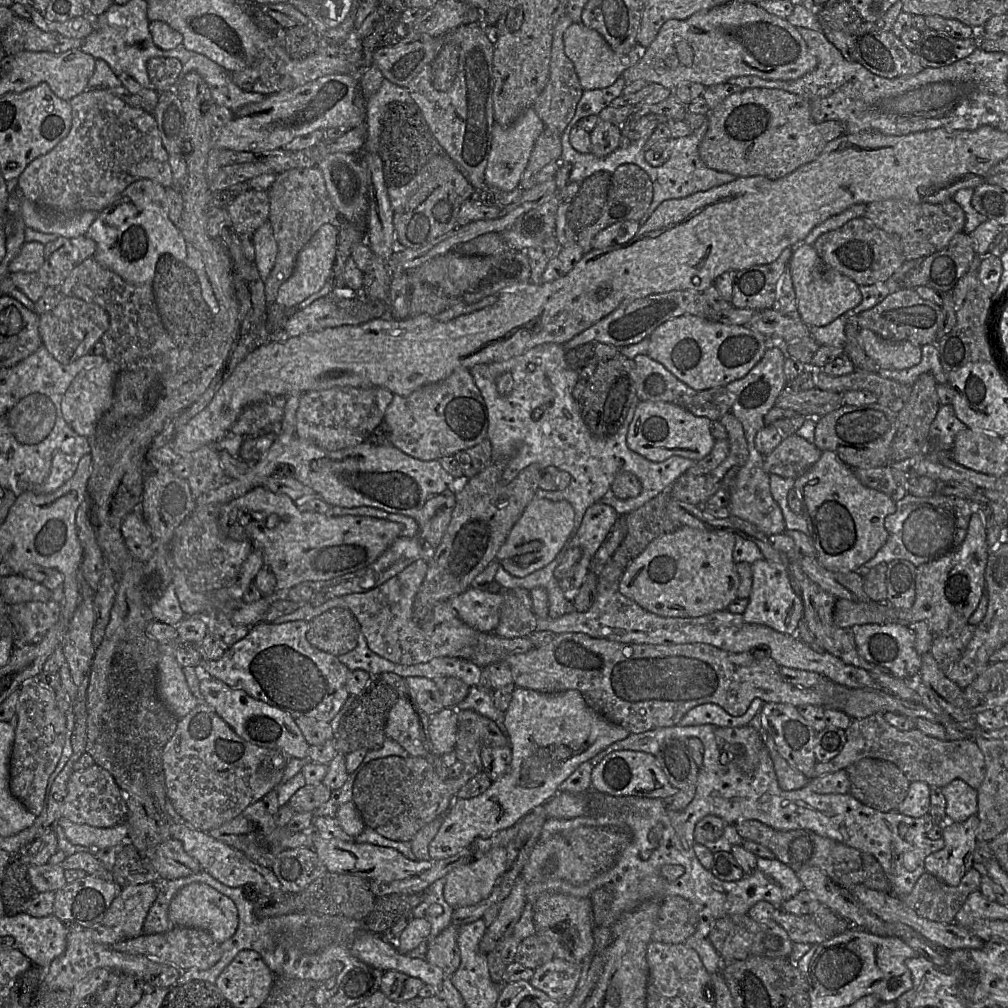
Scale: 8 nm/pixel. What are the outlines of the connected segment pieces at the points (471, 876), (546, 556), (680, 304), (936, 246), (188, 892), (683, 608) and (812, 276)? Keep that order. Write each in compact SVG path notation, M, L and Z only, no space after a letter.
M497 847L452 870L445 877L445 901L457 909L488 898L506 869L506 860L506 849Z
M534 498L499 549L496 561L513 576L526 577L545 567L556 558L570 540L574 523L575 511L568 501Z
M675 290L652 294L642 299L623 302L613 312L577 334L563 345L567 352L590 342L600 342L623 348L649 338L656 328L670 319L686 314L709 319L710 308L711 306L702 292Z
M898 199L876 201L866 205L863 218L900 240L905 261L925 258L942 250L954 236L963 231L965 224L965 213L953 199L939 204L913 203Z
M198 882L179 890L171 900L168 917L172 927L195 927L206 930L219 944L231 938L238 927L238 910L235 903L211 886Z
M680 527L654 539L626 567L619 580L622 595L663 617L699 617L727 610L737 598L740 577L733 560L735 533Z
M806 243L792 250L788 268L796 295L797 309L808 326L825 326L836 318L849 314L862 300L859 286L847 276L827 266L813 246Z

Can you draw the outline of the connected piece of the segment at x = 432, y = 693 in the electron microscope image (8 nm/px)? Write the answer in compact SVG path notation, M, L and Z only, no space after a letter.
M407 677L405 680L409 690L409 699L416 710L433 716L445 709L442 695L435 681L424 677Z

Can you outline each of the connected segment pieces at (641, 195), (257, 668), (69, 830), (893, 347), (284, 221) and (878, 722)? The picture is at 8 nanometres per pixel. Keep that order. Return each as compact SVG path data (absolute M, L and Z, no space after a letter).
M622 164L611 174L606 203L598 220L577 233L577 243L583 253L591 251L593 238L608 226L627 220L639 221L649 208L653 198L653 185L648 174L635 164Z
M305 620L278 625L258 623L219 660L202 658L197 668L203 676L243 690L252 698L285 711L293 719L309 717L331 723L350 696L347 680L351 671L337 656L312 646L307 640L308 629L309 622Z
M62 816L58 824L63 828L67 839L72 844L87 848L103 849L127 843L129 840L127 823L114 827L100 828L86 824L77 824Z
M866 328L859 330L859 336L866 354L879 368L906 369L921 361L920 345L905 340L886 340Z
M318 167L296 168L277 174L268 190L272 225L278 245L278 253L272 272L265 280L265 295L268 305L276 302L280 287L293 274L301 250L319 228L325 224L339 226L342 217L333 206L326 188L324 176Z
M883 714L852 719L845 730L846 741L841 752L828 762L816 762L814 776L837 772L863 758L875 758L895 764L909 782L925 782L930 787L943 788L959 779L978 790L986 775L983 753L972 737L961 740L939 740L917 728L901 731L885 721Z

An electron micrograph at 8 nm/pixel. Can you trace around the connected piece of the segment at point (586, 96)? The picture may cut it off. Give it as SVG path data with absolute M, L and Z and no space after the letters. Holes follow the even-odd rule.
M620 77L611 86L594 89L584 90L579 100L575 114L567 127L576 126L577 122L590 115L598 115L602 109L610 106L611 102L622 95L626 81ZM588 105L587 109L584 106Z

